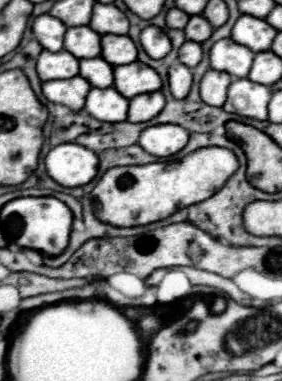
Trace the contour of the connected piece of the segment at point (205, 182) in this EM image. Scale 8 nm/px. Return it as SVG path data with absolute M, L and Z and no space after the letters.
M218 146L200 148L176 162L110 168L92 190L94 200L100 204L96 216L100 220L106 220L106 224L114 224L118 228L146 226L158 220L166 220L180 208L210 198L236 170L238 160L234 152Z

